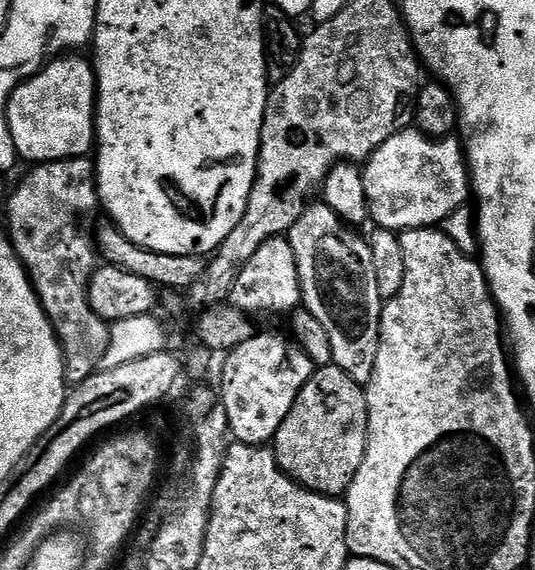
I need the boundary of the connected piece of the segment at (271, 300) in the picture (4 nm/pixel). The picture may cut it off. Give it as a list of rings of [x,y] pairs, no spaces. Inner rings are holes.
[[[287,236],[275,237],[262,243],[262,247],[258,247],[250,263],[242,267],[232,288],[230,301],[236,308],[249,315],[255,315],[255,313],[285,313],[288,315],[301,308],[298,267]]]

